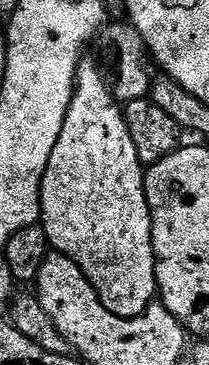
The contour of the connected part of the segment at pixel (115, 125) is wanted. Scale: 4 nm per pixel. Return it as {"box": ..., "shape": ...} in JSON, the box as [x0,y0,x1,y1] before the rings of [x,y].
{"box":[40,60,158,318],"shape":[[[89,60],[78,67],[74,99],[70,101],[60,140],[52,148],[42,181],[40,225],[51,247],[76,260],[84,276],[96,288],[96,296],[112,316],[135,318],[155,301],[158,281],[154,267],[152,220],[146,199],[146,170],[128,132],[123,107],[116,101],[111,83]]]}

